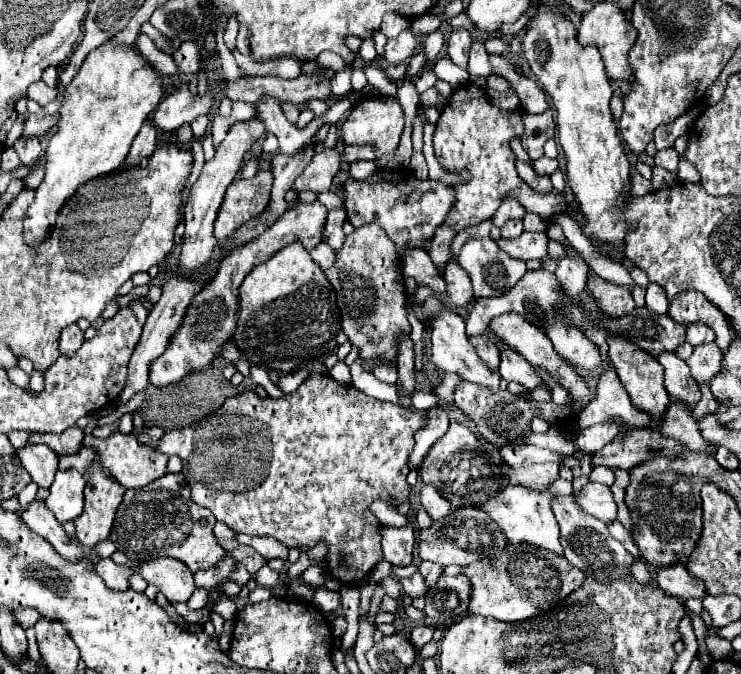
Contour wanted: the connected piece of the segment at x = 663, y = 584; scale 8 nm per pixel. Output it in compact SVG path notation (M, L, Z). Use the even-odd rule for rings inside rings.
M671 565L671 567L657 569L657 585L665 593L681 599L683 603L687 599L703 599L707 593L705 583L701 579L695 579L685 569L685 565Z

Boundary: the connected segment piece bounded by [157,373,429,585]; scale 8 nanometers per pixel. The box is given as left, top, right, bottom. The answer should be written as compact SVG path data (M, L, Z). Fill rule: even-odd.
M311 373L297 391L293 391L291 395L285 395L281 399L273 399L273 397L259 397L255 391L245 391L239 393L231 399L227 399L215 413L203 417L201 421L183 427L183 429L175 429L169 431L161 437L157 449L165 455L179 455L183 461L183 473L185 479L191 487L191 497L197 505L207 507L217 521L223 521L229 529L233 529L235 533L245 533L245 535L267 535L267 537L275 537L277 541L281 541L287 547L293 545L305 545L305 547L315 547L319 541L323 541L327 545L327 557L325 557L325 565L327 565L327 573L331 577L335 577L337 581L341 581L343 585L359 585L363 579L369 577L371 569L375 569L375 565L379 561L383 561L383 553L381 553L381 529L385 527L375 513L371 511L373 501L385 501L387 505L391 505L393 509L397 509L401 503L409 501L411 495L411 485L407 483L407 473L409 473L409 455L413 451L413 437L419 429L425 427L425 417L429 415L427 409L405 409L401 405L393 405L393 403L385 403L379 399L373 399L369 395L365 395L363 391L355 389L353 385L341 385L337 383L331 375L323 375L323 373Z

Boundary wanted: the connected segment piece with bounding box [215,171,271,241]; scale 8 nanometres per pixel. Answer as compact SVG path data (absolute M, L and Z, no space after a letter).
M257 171L257 175L251 179L235 179L227 187L223 205L215 221L217 241L225 241L235 227L259 215L267 207L269 191L271 191L269 171Z

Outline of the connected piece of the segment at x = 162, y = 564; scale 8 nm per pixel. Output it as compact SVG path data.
M155 559L139 567L139 575L155 585L171 603L187 603L195 591L193 573L175 559Z

